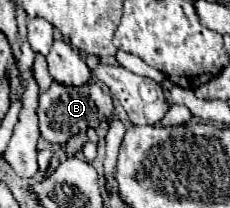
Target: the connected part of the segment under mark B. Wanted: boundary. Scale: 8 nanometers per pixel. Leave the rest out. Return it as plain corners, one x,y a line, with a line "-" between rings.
52,83
46,93
40,93
38,105
38,119
40,119
40,133
50,143
66,143
78,131
86,131
88,127
96,127
96,121
110,121
112,119
112,99
98,87
96,83
86,83
82,87
66,87

